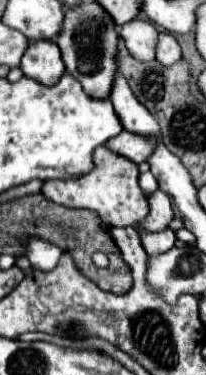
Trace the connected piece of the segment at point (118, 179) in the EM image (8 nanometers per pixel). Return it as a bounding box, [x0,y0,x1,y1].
[41,146,149,226]

